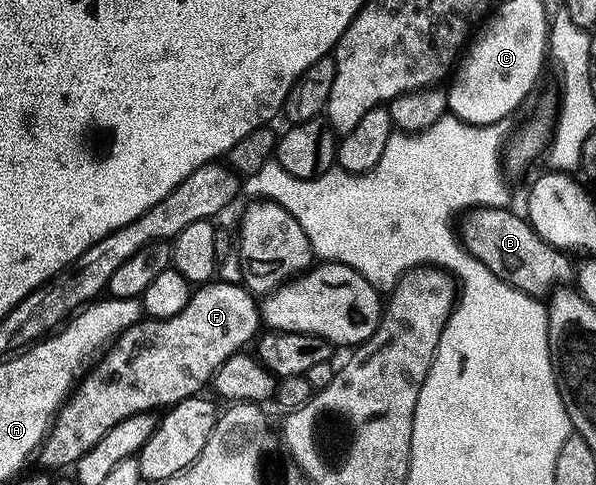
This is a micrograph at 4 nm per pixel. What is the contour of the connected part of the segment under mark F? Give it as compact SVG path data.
M216 279L210 285L204 285L196 288L191 295L189 307L185 307L185 311L181 311L181 315L177 315L173 319L165 319L164 321L152 321L144 319L139 325L129 327L127 331L116 338L115 342L101 357L95 362L93 368L78 382L77 388L64 403L63 408L58 412L58 417L51 426L50 433L47 434L43 446L37 454L37 461L40 461L47 469L67 469L78 466L79 461L89 455L89 451L93 451L93 447L97 447L97 443L101 443L101 439L105 439L105 435L109 435L109 431L113 431L113 427L117 427L117 423L125 423L125 419L133 419L142 413L154 414L155 409L158 411L166 411L173 405L180 405L182 401L188 401L191 397L200 396L204 392L203 388L210 386L215 379L215 373L218 371L230 357L235 353L246 350L247 344L254 342L261 333L261 305L257 300L256 294L242 284L230 285L227 281Z

